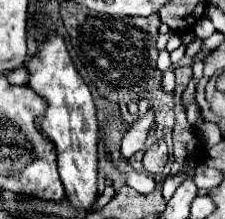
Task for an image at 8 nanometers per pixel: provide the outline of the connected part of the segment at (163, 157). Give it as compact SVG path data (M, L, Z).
M155 140L153 146L143 156L143 168L149 174L161 174L165 170L169 156L167 156L167 144L163 140Z

